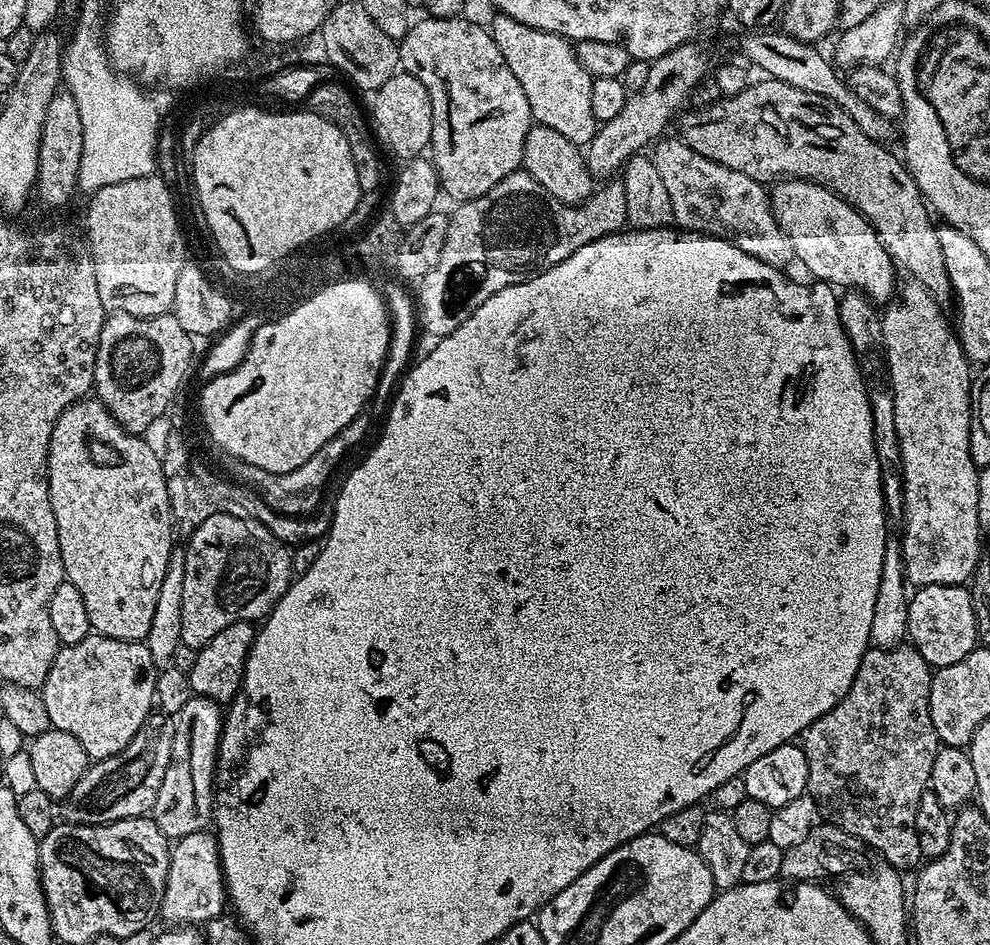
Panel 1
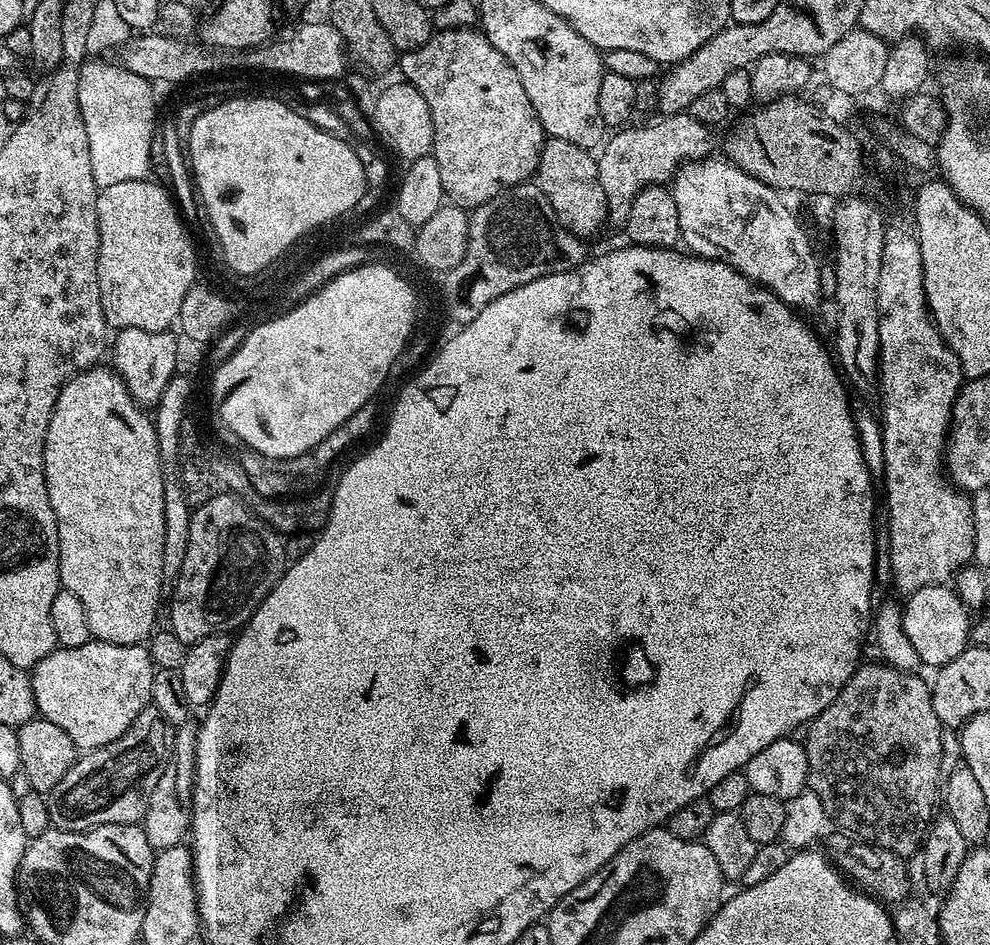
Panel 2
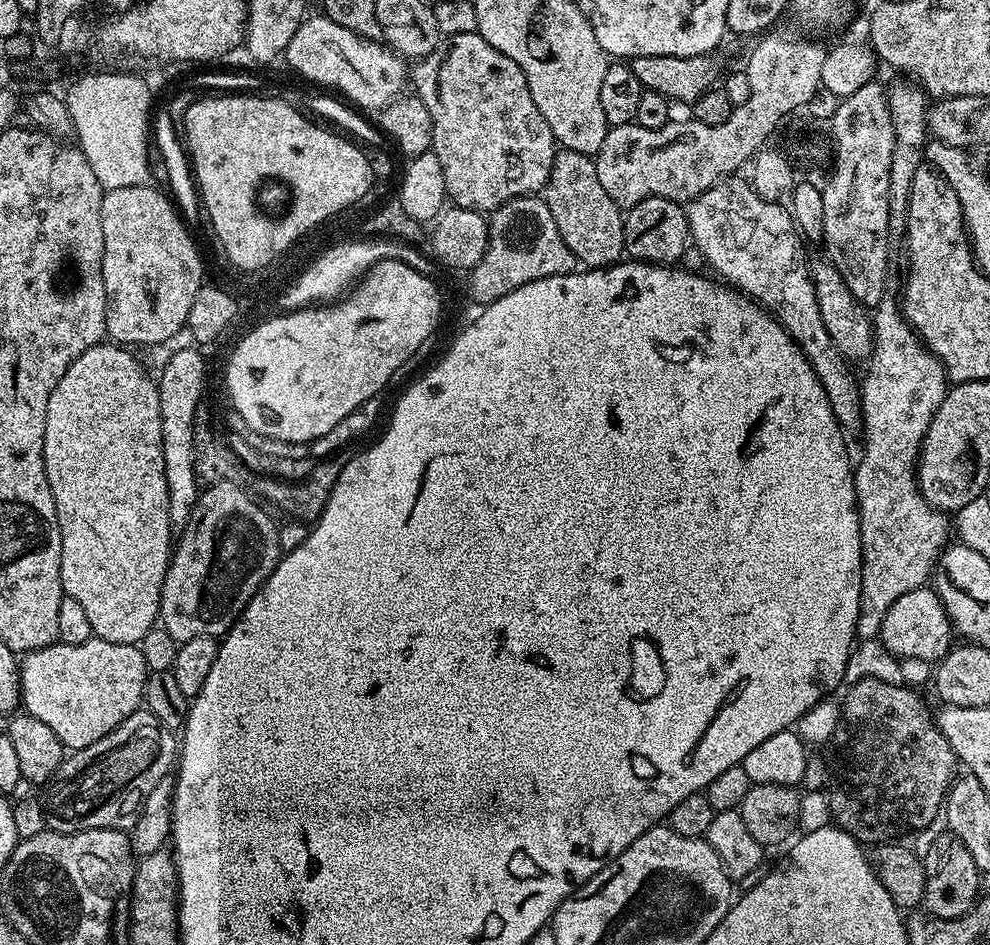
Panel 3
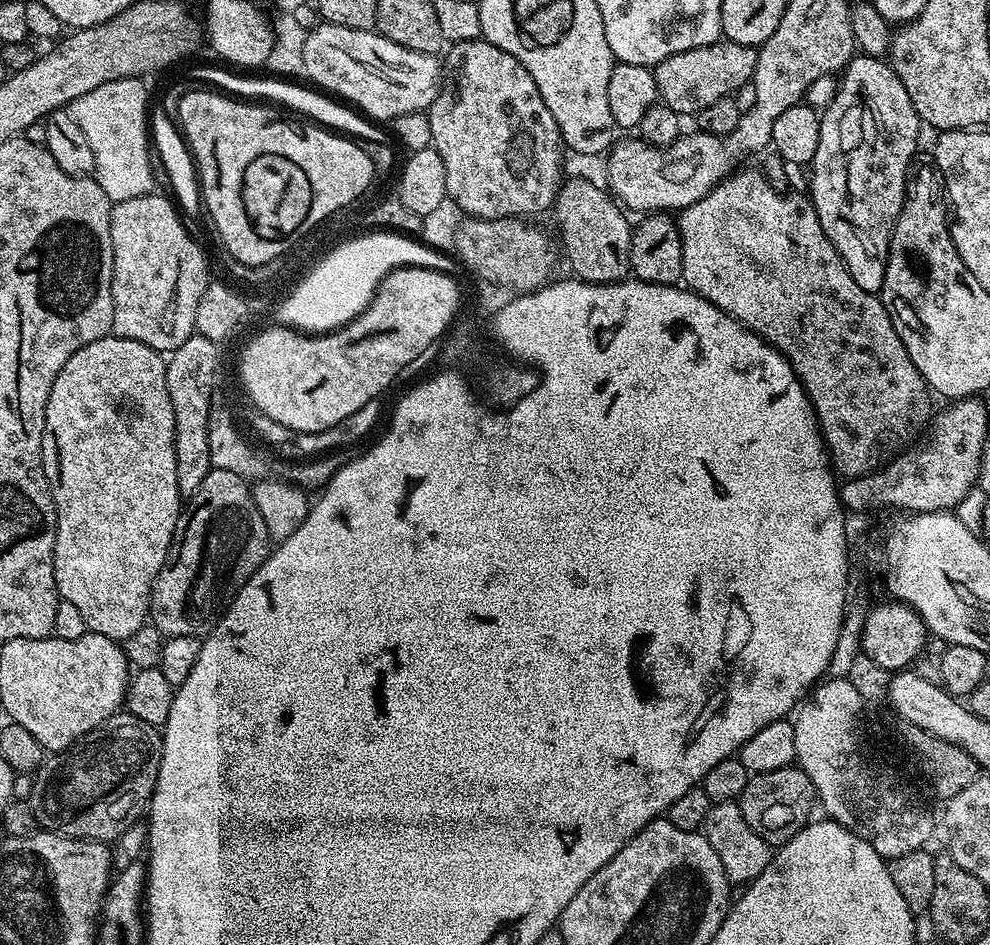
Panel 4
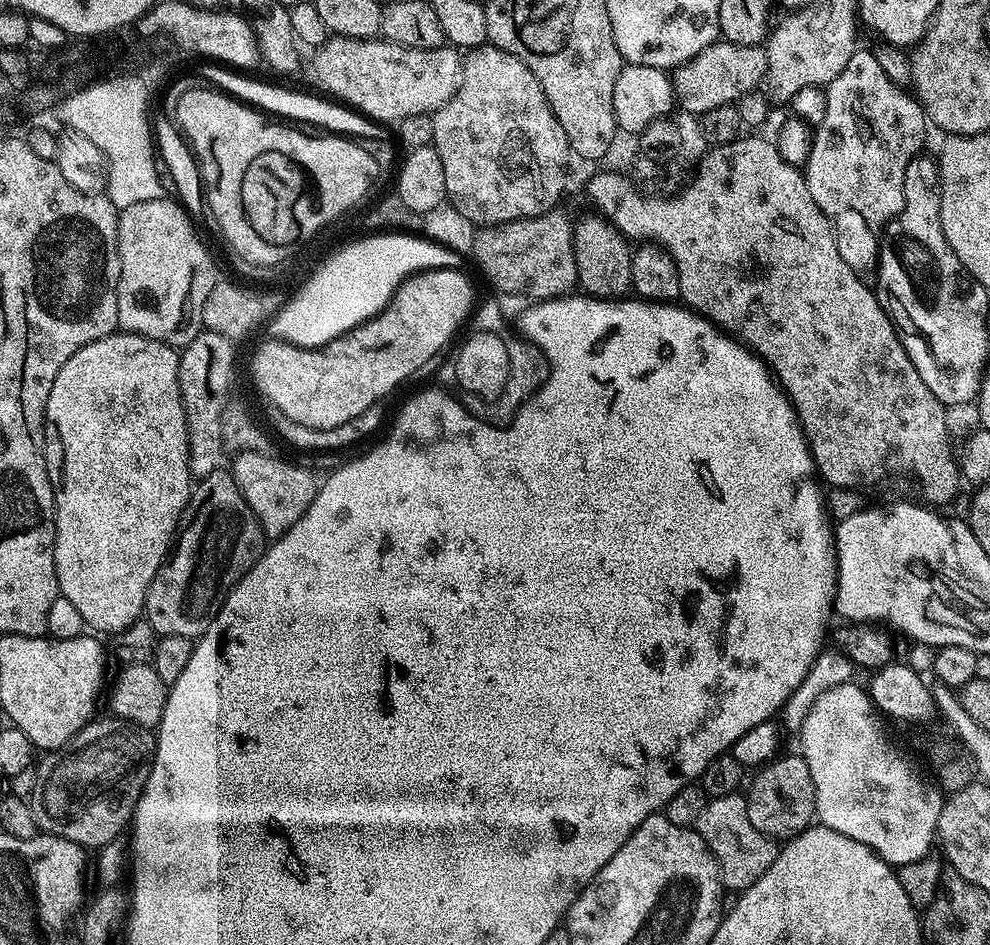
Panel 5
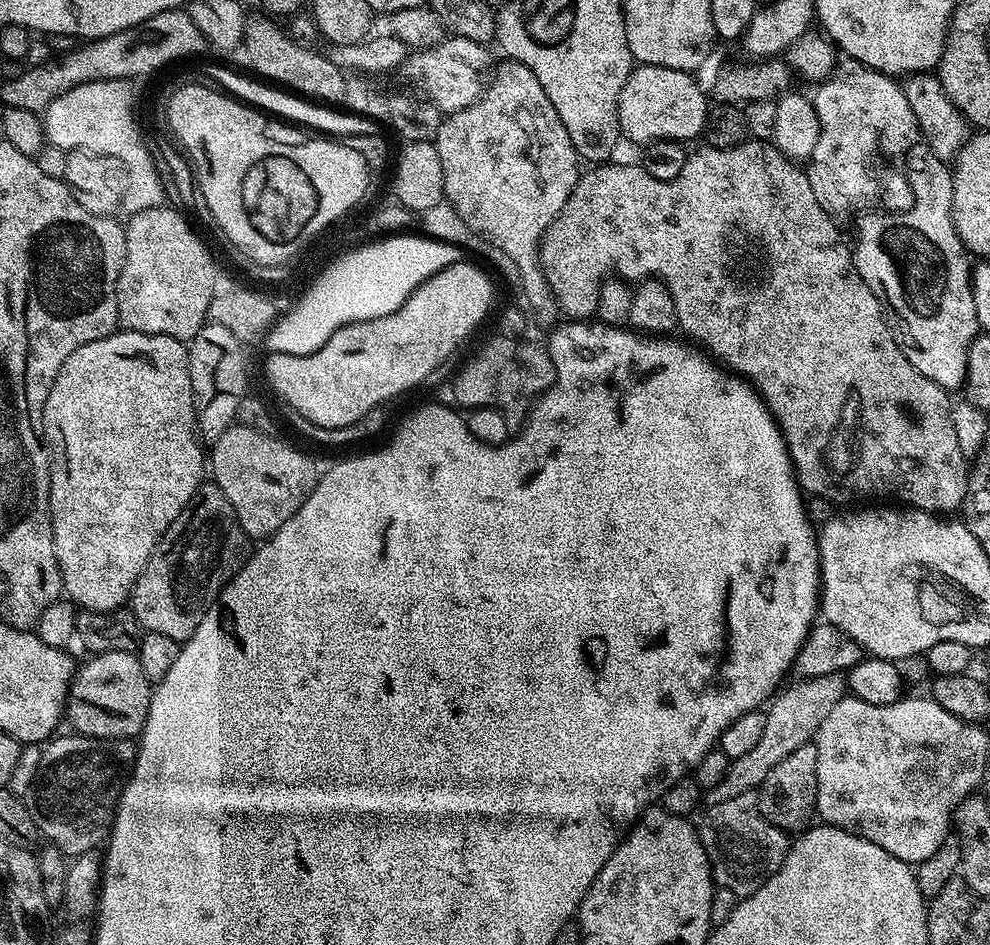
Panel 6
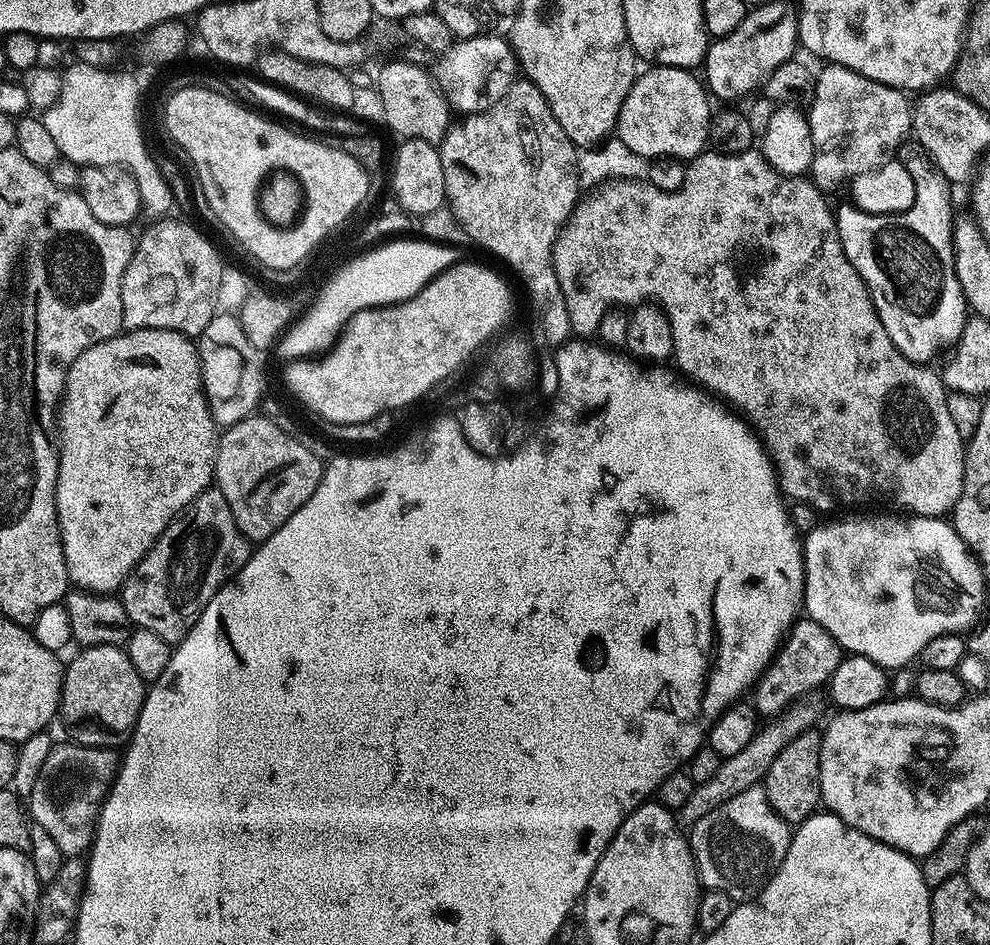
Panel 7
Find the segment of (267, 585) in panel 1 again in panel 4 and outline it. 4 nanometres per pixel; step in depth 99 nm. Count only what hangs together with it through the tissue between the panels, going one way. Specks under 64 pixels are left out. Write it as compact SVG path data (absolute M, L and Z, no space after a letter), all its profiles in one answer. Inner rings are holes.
M209 468L202 486L187 497L172 535L168 557L154 578L148 603L150 623L164 637L205 637L224 616L228 603L268 557L266 522L254 506L249 481L238 472Z

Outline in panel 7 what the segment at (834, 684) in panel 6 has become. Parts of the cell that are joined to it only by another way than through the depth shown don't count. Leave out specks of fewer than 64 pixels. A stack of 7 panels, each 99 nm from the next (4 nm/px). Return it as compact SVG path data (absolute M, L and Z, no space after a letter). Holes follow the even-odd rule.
M808 702L793 703L787 711L781 713L771 723L773 725L770 728L764 729L763 727L757 731L750 746L744 747L739 754L723 757L717 772L714 773L714 778L710 778L710 782L695 785L686 806L678 809L679 823L684 826L694 825L698 822L698 818L706 818L706 814L710 814L710 810L722 806L722 802L730 802L730 798L734 798L734 794L742 794L742 790L757 787L770 770L774 758L778 758L778 754L782 754L785 746L794 738L798 738L798 734L809 731L815 725L812 723L816 720L816 708L812 704L804 703Z

